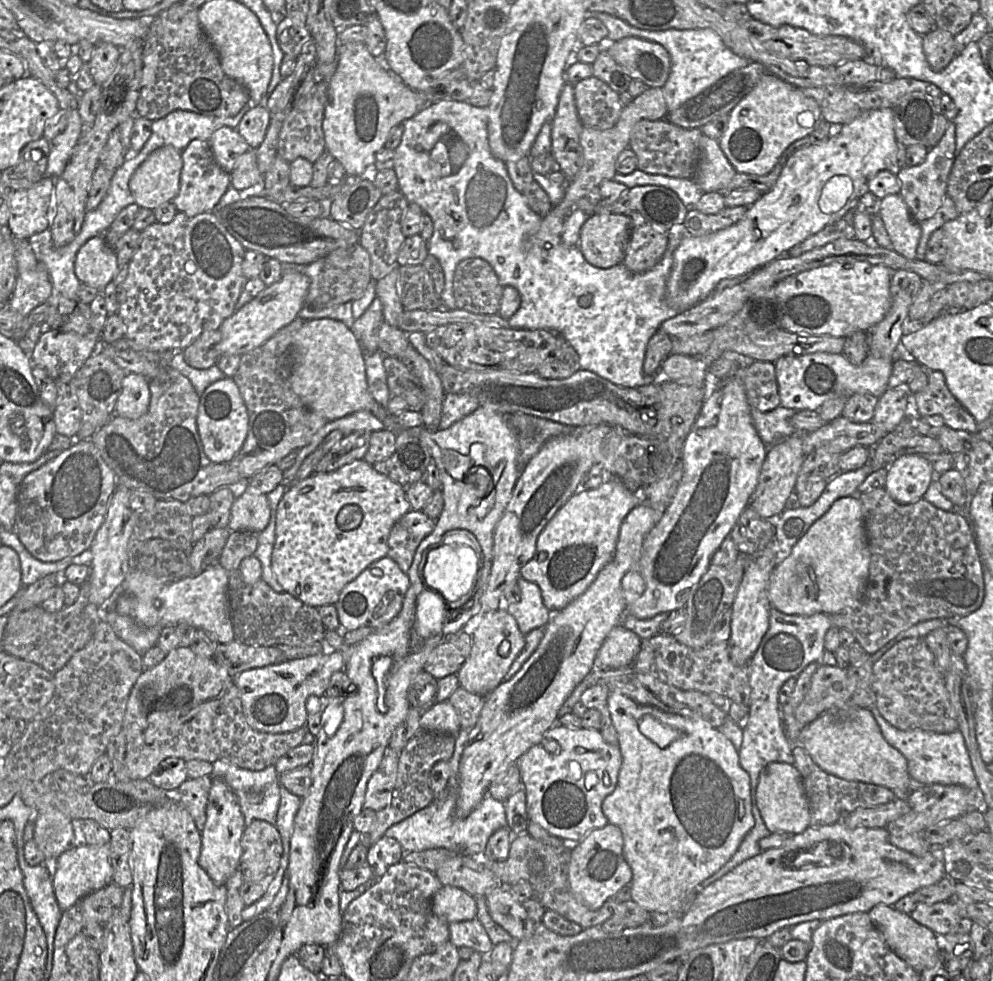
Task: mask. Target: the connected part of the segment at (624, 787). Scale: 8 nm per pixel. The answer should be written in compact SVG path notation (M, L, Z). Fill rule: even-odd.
M610 692L608 708L612 723L618 735L618 746L621 753L621 767L614 791L602 803L602 811L608 823L617 826L623 835L623 855L632 871L631 900L650 912L667 913L676 911L686 913L698 895L694 888L711 877L724 866L737 851L742 840L755 825L750 795L750 776L740 765L739 751L733 743L718 729L700 720L665 712L657 707L642 705L631 698Z

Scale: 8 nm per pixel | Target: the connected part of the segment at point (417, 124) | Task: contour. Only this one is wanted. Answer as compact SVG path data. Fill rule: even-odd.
M442 99L420 110L411 118L402 122L403 134L399 146L394 149L395 158L394 166L397 180L398 189L408 200L409 203L417 204L425 214L429 215L433 221L433 234L427 241L429 254L437 258L444 272L445 285L440 300L443 309L457 309L456 300L453 290L453 279L455 269L458 263L467 258L482 258L486 260L494 269L499 283L503 286L512 286L519 292L521 303L518 310L509 318L508 323L510 328L514 329L547 329L554 332L564 343L572 346L579 355L580 368L583 370L592 371L602 378L610 381L617 386L636 387L644 386L649 383L656 382L663 375L647 375L643 370L643 363L645 359L646 347L649 339L658 330L661 323L665 320L679 314L680 311L670 307L666 301L666 283L672 268L673 254L676 248L684 237L690 236L686 233L686 228L683 224L673 226L668 232L668 245L667 249L661 260L650 270L643 273L632 273L623 263L617 264L610 268L598 268L591 265L586 261L578 246L565 246L563 244L552 246L532 246L528 251L524 250L524 241L526 237L535 233L541 224L542 217L537 215L527 204L522 194L514 187L511 181L506 165L503 161L496 158L489 145L489 114L490 109L487 107L475 107L466 101L455 101Z

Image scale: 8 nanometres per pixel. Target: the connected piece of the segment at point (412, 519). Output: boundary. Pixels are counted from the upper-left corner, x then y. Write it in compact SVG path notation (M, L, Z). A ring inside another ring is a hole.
M410 510L391 529L387 542L387 557L395 561L407 574L418 546L434 528L435 520L425 515L422 510Z

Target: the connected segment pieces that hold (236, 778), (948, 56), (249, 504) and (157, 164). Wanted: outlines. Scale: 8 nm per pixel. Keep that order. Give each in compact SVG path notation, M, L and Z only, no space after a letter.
M219 758L213 763L212 777L217 777L225 781L235 793L246 826L255 819L264 820L275 825L280 803L281 785L278 779L279 774L276 772L274 765L268 766L263 770L252 771Z
M934 28L923 38L926 59L935 71L945 69L956 56L955 36L949 32Z
M247 488L237 490L231 506L228 529L230 531L262 532L269 523L270 506L267 495L255 493Z
M171 145L153 151L136 169L129 189L139 208L154 211L170 203L179 192L182 168L181 151Z

